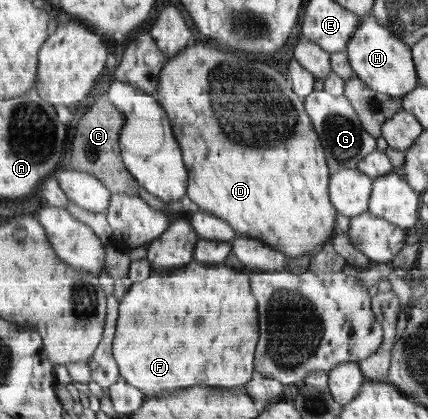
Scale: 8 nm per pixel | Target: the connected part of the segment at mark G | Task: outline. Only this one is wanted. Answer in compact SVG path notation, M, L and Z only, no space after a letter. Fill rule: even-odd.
M324 84L324 90L312 92L304 98L304 102L323 142L331 172L359 167L359 162L376 150L376 137L364 128L360 115L345 94L336 96L328 92Z

